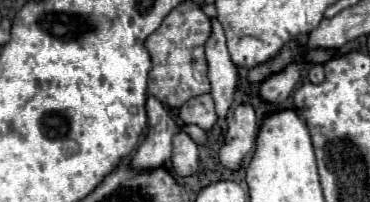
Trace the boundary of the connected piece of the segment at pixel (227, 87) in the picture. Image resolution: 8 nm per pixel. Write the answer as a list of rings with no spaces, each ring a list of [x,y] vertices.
[[[210,19],[210,21],[212,21],[212,33],[204,45],[206,61],[208,61],[208,79],[212,85],[210,95],[214,97],[218,117],[226,117],[236,91],[238,71],[228,55],[222,25],[218,23],[218,19]]]

